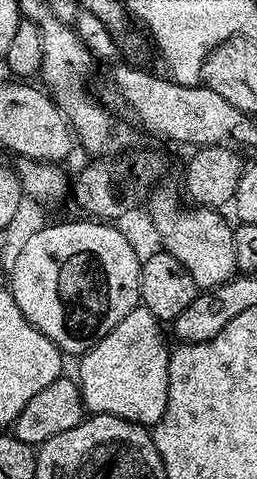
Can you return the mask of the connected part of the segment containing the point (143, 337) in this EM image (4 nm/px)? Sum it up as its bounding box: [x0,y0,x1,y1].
[76,305,171,427]

